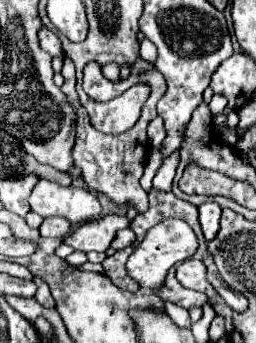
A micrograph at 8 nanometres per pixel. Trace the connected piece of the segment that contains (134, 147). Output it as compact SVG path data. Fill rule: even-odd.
M64 59L64 67L62 67L62 75L64 75L64 85L62 91L66 95L66 99L70 101L70 105L76 111L76 145L74 145L74 163L76 167L82 169L82 179L86 181L86 185L90 189L96 189L104 195L108 195L116 205L130 205L134 203L136 209L142 213L148 207L148 195L146 191L140 187L140 177L146 165L146 157L148 157L148 137L146 137L146 127L148 123L156 117L156 103L158 99L164 95L166 91L166 81L162 79L162 75L156 73L156 69L150 69L144 73L144 83L150 87L150 97L146 99L140 119L136 121L134 127L130 127L126 133L122 135L102 135L100 131L96 131L86 115L86 109L80 105L78 101L78 93L74 89L76 85L76 73L74 73L74 63L70 63L70 59Z

